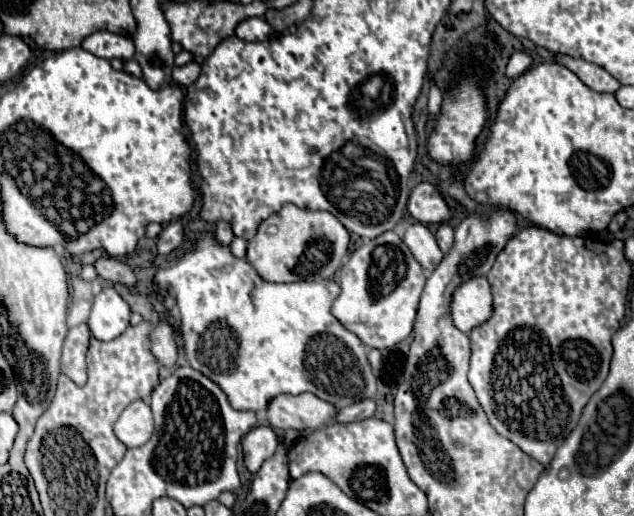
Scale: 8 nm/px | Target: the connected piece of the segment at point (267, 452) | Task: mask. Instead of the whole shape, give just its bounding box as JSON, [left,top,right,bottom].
[242,425,278,473]

